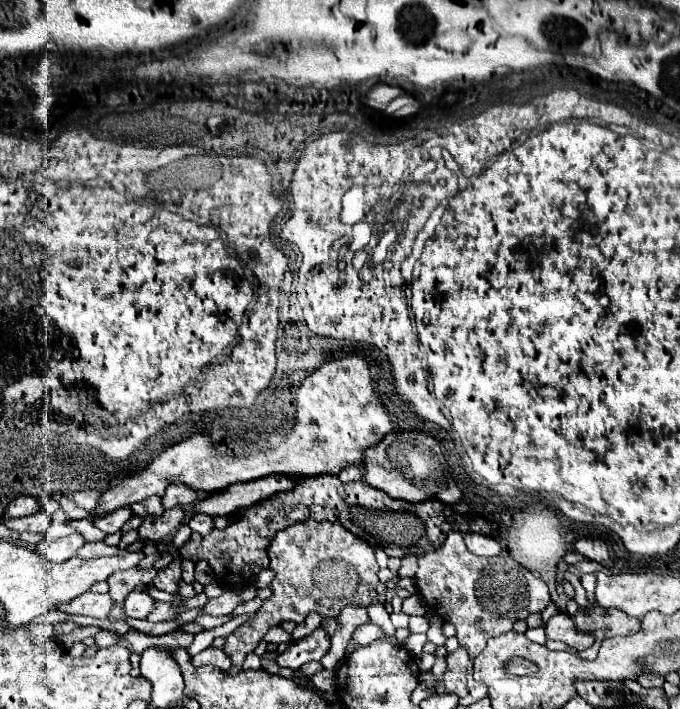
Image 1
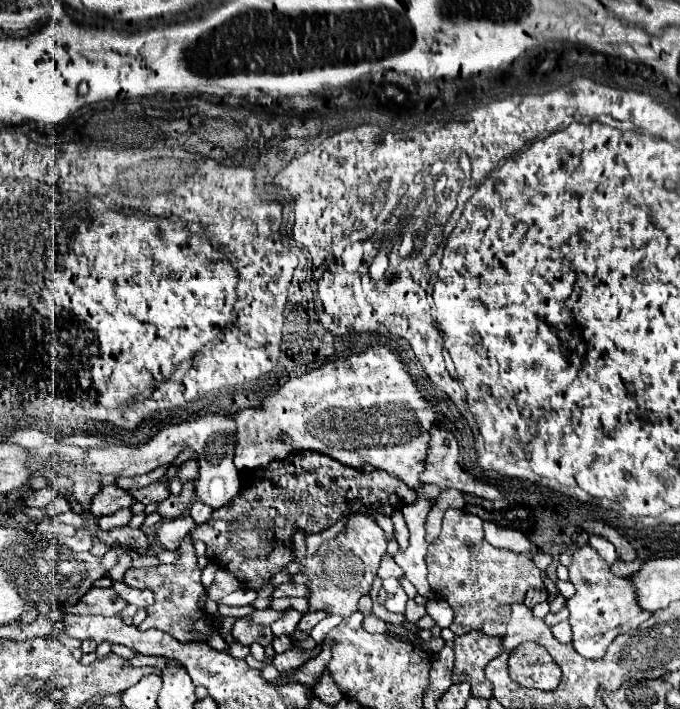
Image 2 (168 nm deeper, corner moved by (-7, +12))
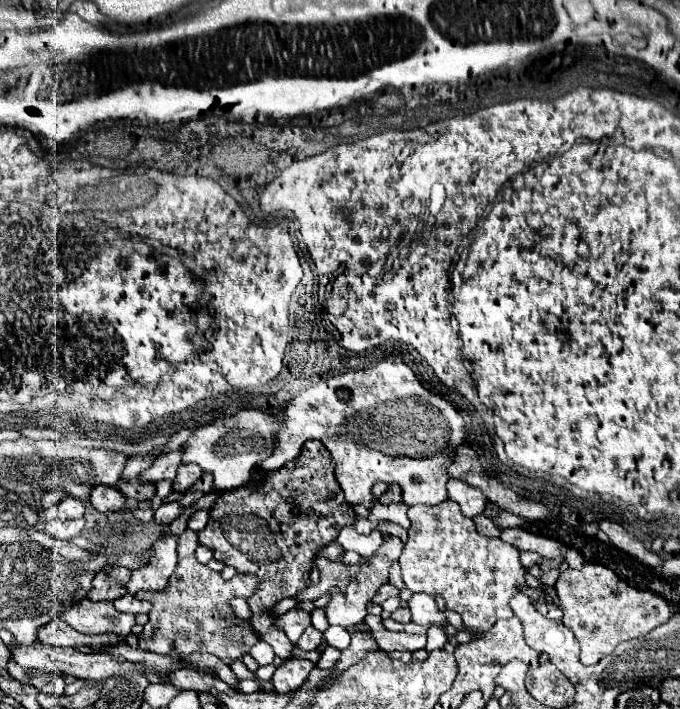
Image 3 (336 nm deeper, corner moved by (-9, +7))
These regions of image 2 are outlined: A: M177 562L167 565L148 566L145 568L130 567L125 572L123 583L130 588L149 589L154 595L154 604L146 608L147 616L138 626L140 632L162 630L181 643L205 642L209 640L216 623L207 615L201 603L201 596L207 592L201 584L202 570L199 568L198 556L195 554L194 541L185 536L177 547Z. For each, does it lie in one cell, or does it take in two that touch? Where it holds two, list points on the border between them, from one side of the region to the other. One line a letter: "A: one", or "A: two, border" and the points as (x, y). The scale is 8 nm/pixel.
A: one

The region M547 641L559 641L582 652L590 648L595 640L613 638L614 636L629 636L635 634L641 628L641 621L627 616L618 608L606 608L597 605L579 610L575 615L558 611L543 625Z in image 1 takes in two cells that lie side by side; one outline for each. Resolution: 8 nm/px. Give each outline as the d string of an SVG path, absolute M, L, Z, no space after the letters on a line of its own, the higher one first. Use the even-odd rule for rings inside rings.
M597 605L579 610L573 615L575 628L591 633L595 640L613 638L614 636L629 636L641 628L641 621L627 616L618 608L606 608Z
M558 611L543 625L547 641L559 641L582 652L595 642L595 636L575 628L573 615Z

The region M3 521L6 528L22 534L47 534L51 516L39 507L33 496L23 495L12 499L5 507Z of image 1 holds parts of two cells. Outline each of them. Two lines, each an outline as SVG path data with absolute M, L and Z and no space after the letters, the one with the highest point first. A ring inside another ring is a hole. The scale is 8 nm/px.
M23 495L12 499L5 507L4 516L10 519L24 518L35 514L40 509L39 501L33 496Z
M39 509L38 512L24 518L10 519L3 517L3 521L6 528L10 528L14 532L22 534L24 532L32 534L47 534L48 528L51 523L51 516L43 509Z

